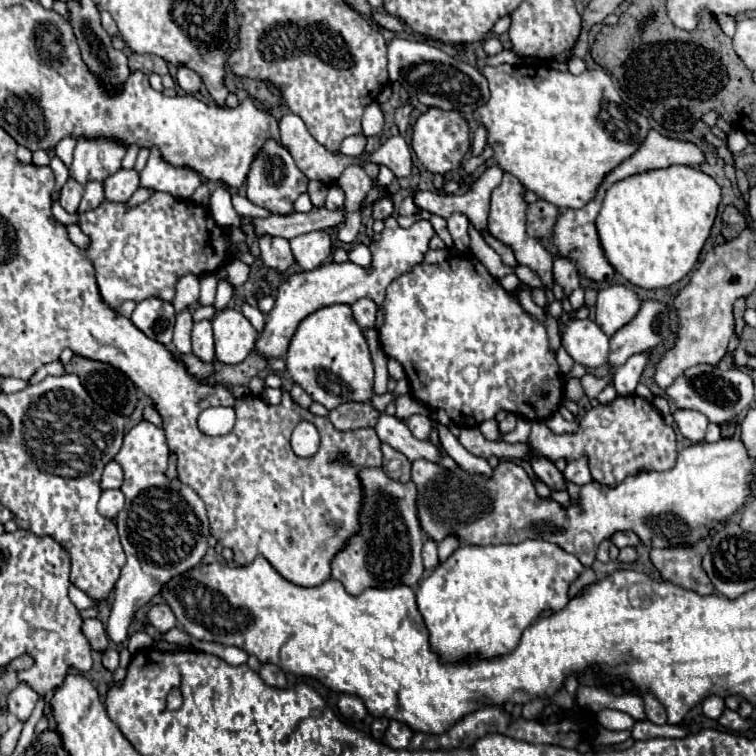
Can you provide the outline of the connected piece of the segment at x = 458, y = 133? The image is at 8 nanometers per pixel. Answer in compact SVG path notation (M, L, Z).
M429 107L423 115L419 115L413 125L411 147L429 173L445 175L449 171L455 171L461 165L465 153L471 149L469 125L459 111L443 111L439 107Z

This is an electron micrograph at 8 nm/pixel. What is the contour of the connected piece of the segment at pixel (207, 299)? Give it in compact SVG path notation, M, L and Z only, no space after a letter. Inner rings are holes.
M205 273L199 277L201 281L201 305L211 305L215 301L215 287L217 287L217 275L215 273Z

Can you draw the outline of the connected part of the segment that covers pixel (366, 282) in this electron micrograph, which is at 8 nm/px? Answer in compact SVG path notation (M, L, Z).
M387 217L381 239L373 241L369 245L371 255L373 255L373 265L369 271L347 261L341 265L337 265L337 263L321 265L313 271L303 271L303 273L297 273L297 275L291 275L289 279L285 279L279 287L279 295L275 299L273 311L269 313L265 331L261 333L261 337L257 341L257 347L255 347L257 353L265 355L267 359L283 357L287 353L287 347L289 347L299 323L321 307L329 307L335 303L353 305L361 297L369 297L377 303L377 307L381 307L383 299L385 299L385 289L389 287L389 283L393 279L397 279L399 275L411 271L415 265L419 265L423 261L423 255L429 249L429 239L433 235L435 235L435 231L429 221L417 221L409 229L401 229L397 225L395 217Z

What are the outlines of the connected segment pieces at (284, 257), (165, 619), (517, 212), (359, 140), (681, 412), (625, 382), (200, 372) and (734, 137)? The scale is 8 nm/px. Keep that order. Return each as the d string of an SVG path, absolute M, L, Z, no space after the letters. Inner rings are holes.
M265 235L265 239L259 239L259 247L261 247L263 263L281 275L287 273L287 269L295 263L295 257L291 253L287 239L277 239L277 237Z
M165 603L153 605L151 611L149 611L149 615L147 615L147 619L149 619L149 623L151 623L161 635L165 635L169 629L173 629L173 627L177 625L177 619L175 619L173 611L171 611Z
M505 173L503 181L491 193L491 209L489 209L491 227L487 227L487 229L489 229L489 233L495 239L499 239L507 247L511 247L511 251L517 257L517 263L527 265L533 271L537 271L539 277L543 279L545 287L553 287L553 273L551 273L553 257L551 257L551 253L537 239L527 235L527 201L525 201L525 191L527 189L521 185L521 181L515 175Z
M353 135L353 137L347 137L347 139L341 141L339 151L341 151L343 155L351 155L351 157L361 155L361 153L365 151L365 141L367 141L365 135Z
M677 409L673 413L675 423L679 427L679 431L691 441L691 443L701 443L705 439L707 433L707 425L709 421L705 419L705 415L701 415L699 411L685 411L685 409Z
M637 353L637 355L629 357L627 363L617 369L617 373L615 373L617 395L633 395L635 393L635 387L639 383L643 369L647 367L647 363L649 363L649 355Z
M179 355L179 359L187 365L187 371L199 379L207 377L211 373L211 365L209 363L203 363L199 361L195 355Z
M731 131L731 135L727 137L727 147L731 153L739 153L747 147L747 139L741 131Z

